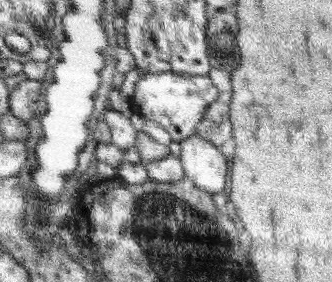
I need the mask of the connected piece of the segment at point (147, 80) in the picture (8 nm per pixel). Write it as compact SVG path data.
M167 71L165 73L145 73L142 74L139 80L135 84L135 91L131 103L134 104L138 111L137 113L144 115L147 119L151 121L155 121L157 125L163 127L165 131L168 131L171 135L172 141L182 142L184 139L191 137L195 134L195 129L197 129L197 123L203 119L205 111L207 111L207 107L211 106L215 100L219 98L219 90L215 87L215 84L211 81L211 78L208 75L189 75L189 73L171 73L171 71Z

